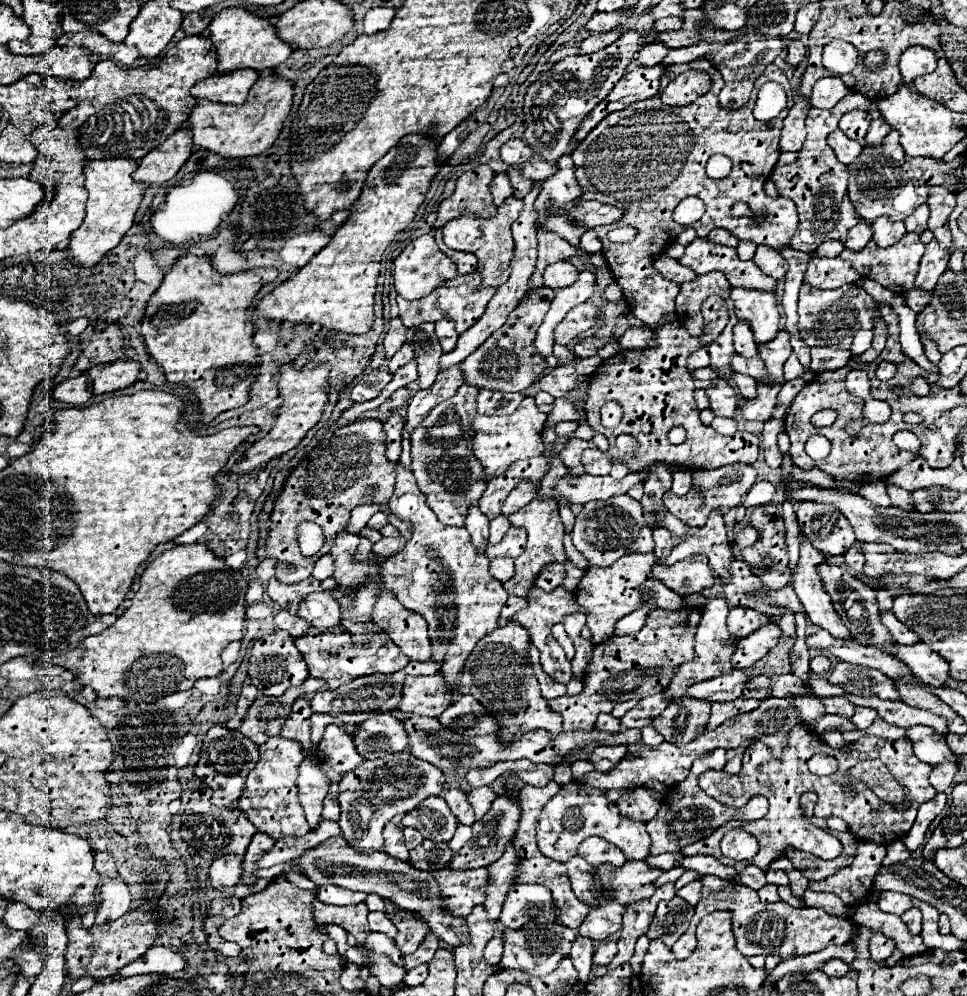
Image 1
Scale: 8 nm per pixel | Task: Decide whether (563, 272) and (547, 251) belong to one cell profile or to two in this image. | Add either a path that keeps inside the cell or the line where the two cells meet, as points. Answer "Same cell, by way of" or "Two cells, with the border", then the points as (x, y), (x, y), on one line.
Two cells, with the border (545, 286), (543, 282), (544, 271), (554, 263), (563, 260), (569, 261)

